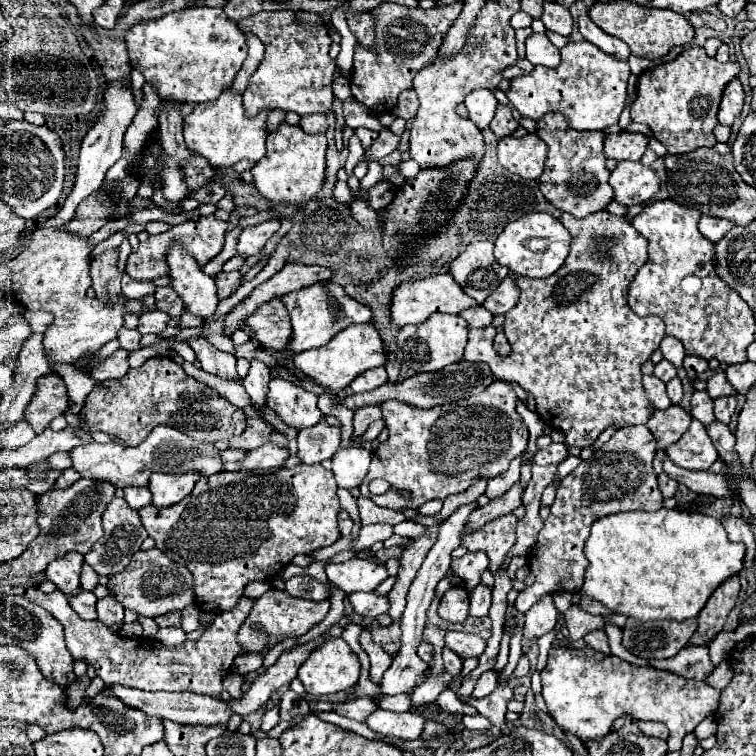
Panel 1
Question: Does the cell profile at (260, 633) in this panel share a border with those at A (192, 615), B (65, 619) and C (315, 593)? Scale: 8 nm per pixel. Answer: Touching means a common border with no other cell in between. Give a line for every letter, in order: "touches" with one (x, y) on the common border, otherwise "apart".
A: apart
B: touches (238, 628)
C: touches (304, 598)

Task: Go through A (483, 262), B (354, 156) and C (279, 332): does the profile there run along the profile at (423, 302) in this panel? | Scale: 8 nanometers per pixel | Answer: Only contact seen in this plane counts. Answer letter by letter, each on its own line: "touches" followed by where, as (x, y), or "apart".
A: touches (462, 289)
B: apart
C: apart

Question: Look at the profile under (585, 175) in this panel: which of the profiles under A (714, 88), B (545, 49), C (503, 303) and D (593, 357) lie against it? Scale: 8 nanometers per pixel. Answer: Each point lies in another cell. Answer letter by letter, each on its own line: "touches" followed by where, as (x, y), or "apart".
A: apart
B: apart
C: apart
D: touches (585, 216)

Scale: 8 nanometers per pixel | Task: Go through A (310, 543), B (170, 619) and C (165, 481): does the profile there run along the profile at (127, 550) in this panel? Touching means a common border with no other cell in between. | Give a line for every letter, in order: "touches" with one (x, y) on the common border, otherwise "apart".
A: touches (141, 523)
B: apart
C: apart

